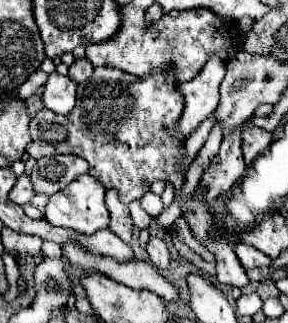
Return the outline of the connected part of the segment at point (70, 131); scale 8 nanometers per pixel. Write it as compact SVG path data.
M111 66L95 68L93 76L77 86L77 106L71 114L59 116L51 110L41 110L31 120L31 144L27 146L27 154L35 160L53 154L75 154L85 158L89 162L89 174L99 178L107 190L117 190L123 204L139 200L155 180L169 182L175 188L177 198L187 182L187 170L193 164L185 154L187 138L183 138L183 142L175 142L175 138L171 138L171 126L175 126L175 118L179 118L181 112L183 94L179 94L175 74L171 74L171 70L133 76Z

